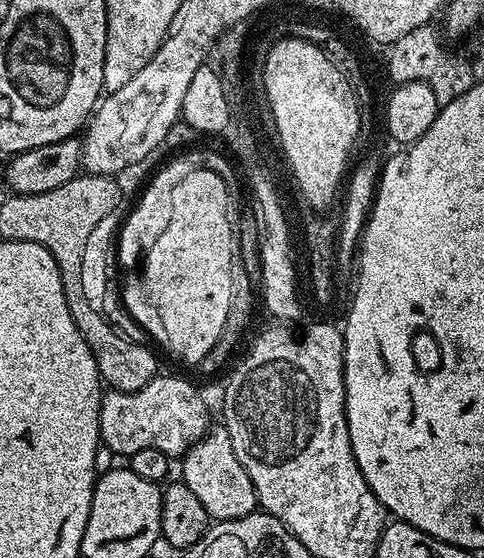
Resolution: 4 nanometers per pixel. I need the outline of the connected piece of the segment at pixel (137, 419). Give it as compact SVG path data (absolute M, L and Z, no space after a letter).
M158 375L138 391L123 393L114 389L100 399L100 439L103 448L120 459L145 447L154 447L170 459L179 458L195 441L201 441L209 428L208 405L184 377Z

